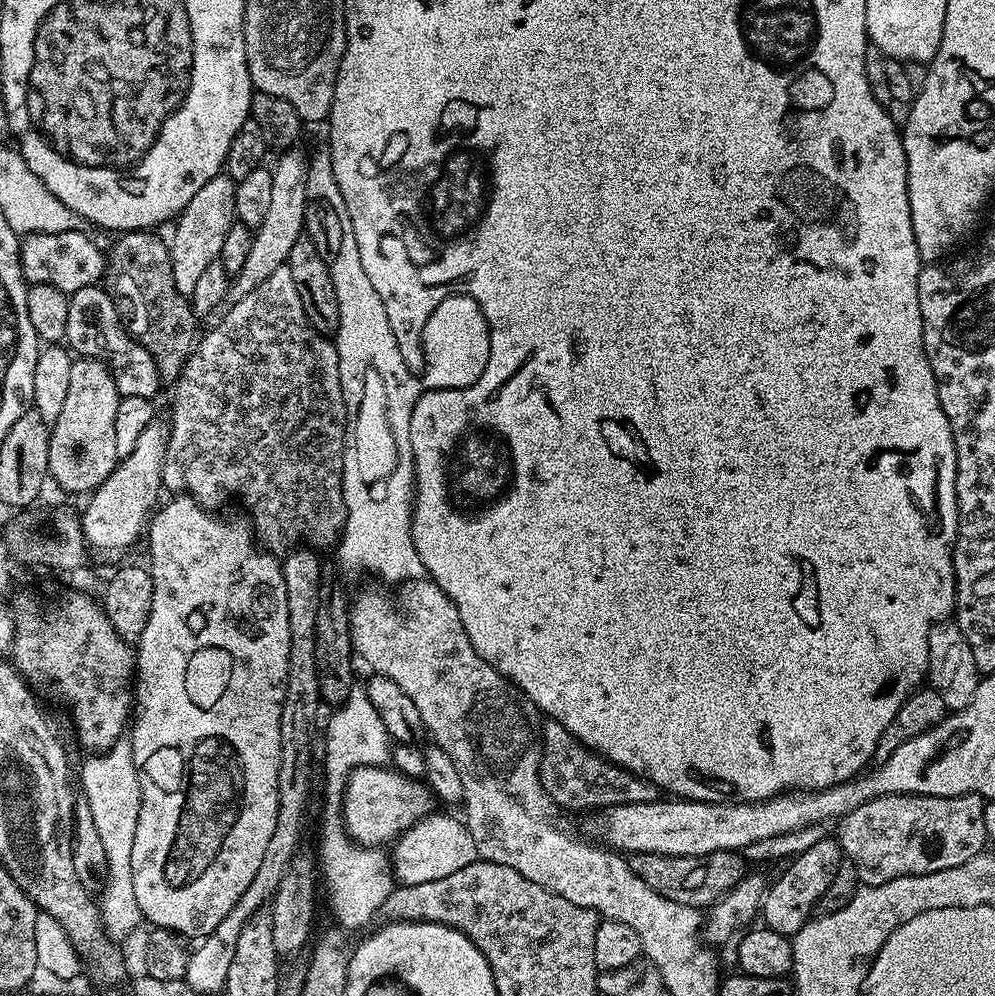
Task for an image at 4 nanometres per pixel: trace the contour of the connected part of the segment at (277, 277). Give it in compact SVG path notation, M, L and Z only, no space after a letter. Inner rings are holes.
M286 266L274 270L270 278L266 278L254 290L250 290L241 300L235 301L231 307L232 309L225 314L220 325L212 329L204 338L202 336L199 339L194 351L185 361L180 376L175 380L172 388L174 389L172 420L170 419L168 441L164 451L163 487L173 488L171 491L176 494L185 492L209 510L216 510L223 500L237 496L244 503L245 510L252 515L251 531L255 539L273 553L280 554L303 544L316 550L328 548L331 544L333 547L344 530L346 513L342 498L342 478L344 477L346 433L350 428L346 389L340 384L335 343L325 333L314 330L314 326L310 326L310 318L306 318L306 310L302 310L302 298L298 298L298 290L294 286L294 277L290 275L290 270Z

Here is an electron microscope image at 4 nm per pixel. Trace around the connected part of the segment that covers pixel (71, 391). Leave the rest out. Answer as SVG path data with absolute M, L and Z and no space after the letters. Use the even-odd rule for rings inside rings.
M73 359L66 403L48 433L48 471L62 491L91 494L115 470L118 457L114 446L114 414L118 414L120 398L120 391L99 359Z

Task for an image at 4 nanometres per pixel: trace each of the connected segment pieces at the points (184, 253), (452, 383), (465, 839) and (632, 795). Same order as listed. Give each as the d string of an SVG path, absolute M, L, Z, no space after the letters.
M221 172L194 194L173 225L172 240L168 242L171 266L176 288L184 297L191 297L199 275L219 259L225 236L236 222L235 193L235 181Z
M468 295L447 296L434 308L424 327L423 338L420 347L424 352L424 364L429 387L440 389L464 389L473 385L482 376L486 363L490 358L489 326L481 307L474 298Z
M431 812L412 824L393 843L390 852L390 865L393 879L404 885L417 885L454 874L463 866L468 866L479 859L477 844L470 834L467 825L448 814Z
M548 720L548 752L540 758L540 781L549 801L573 804L576 808L599 810L612 804L637 804L657 799L655 784L645 782L640 776L627 772L618 764L611 764L603 756L587 748L581 740L574 738L566 726L557 720Z

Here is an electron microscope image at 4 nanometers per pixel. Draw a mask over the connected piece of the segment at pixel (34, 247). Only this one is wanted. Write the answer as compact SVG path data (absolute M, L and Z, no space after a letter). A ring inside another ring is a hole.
M84 230L58 234L27 233L19 241L25 281L29 285L54 286L69 294L82 290L87 284L96 284L105 275L106 256L86 233Z

